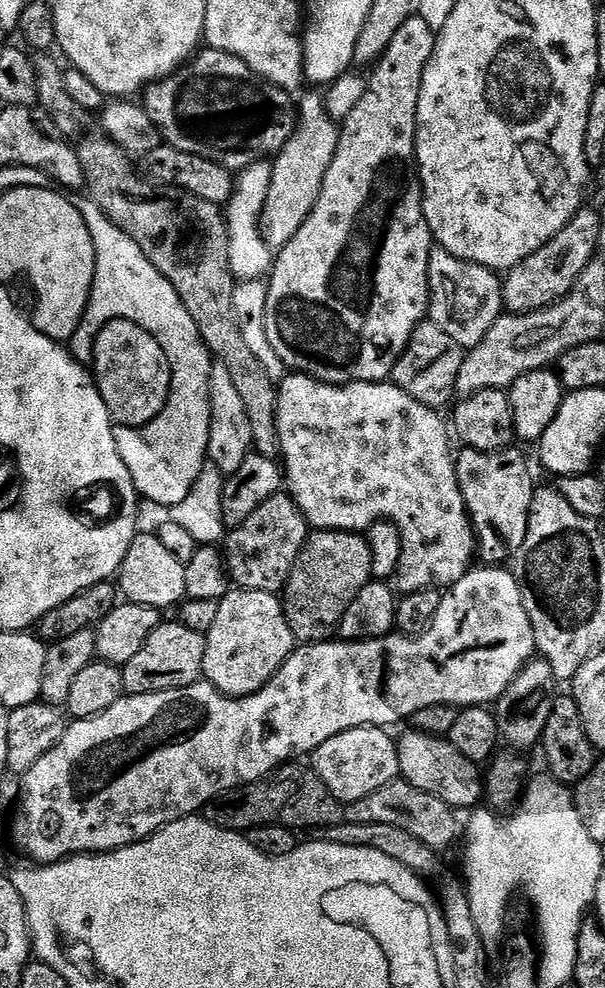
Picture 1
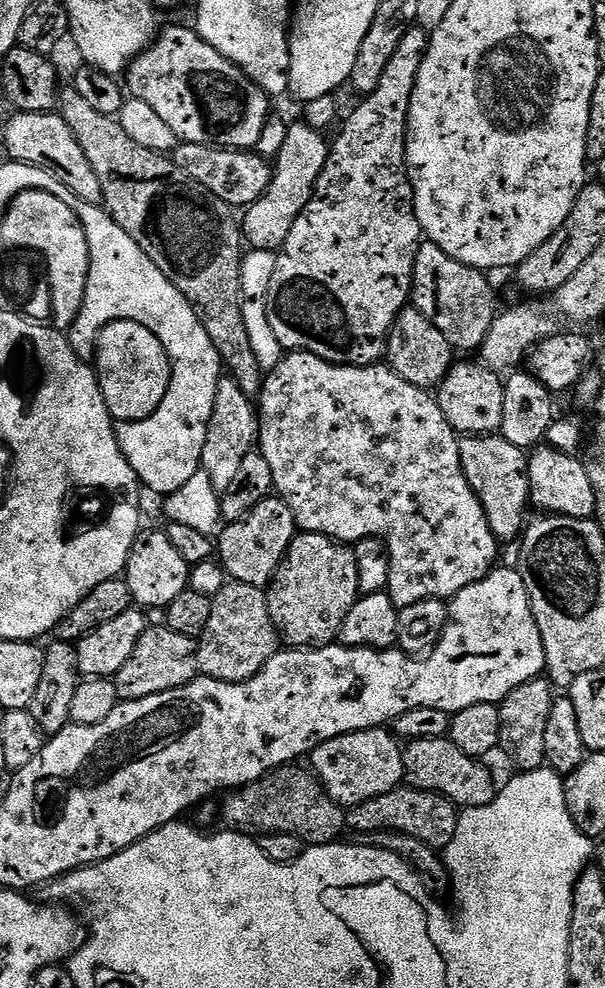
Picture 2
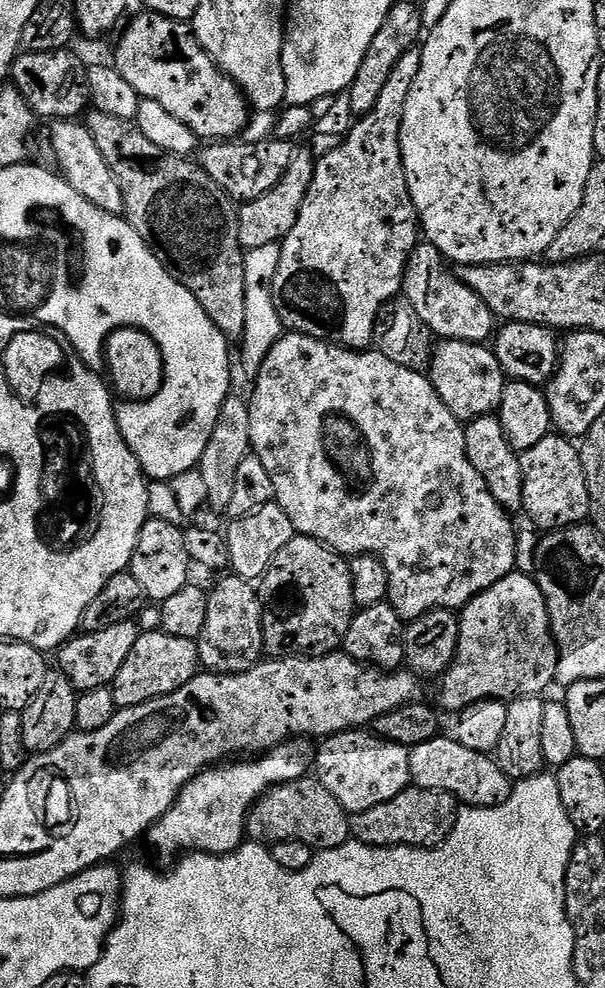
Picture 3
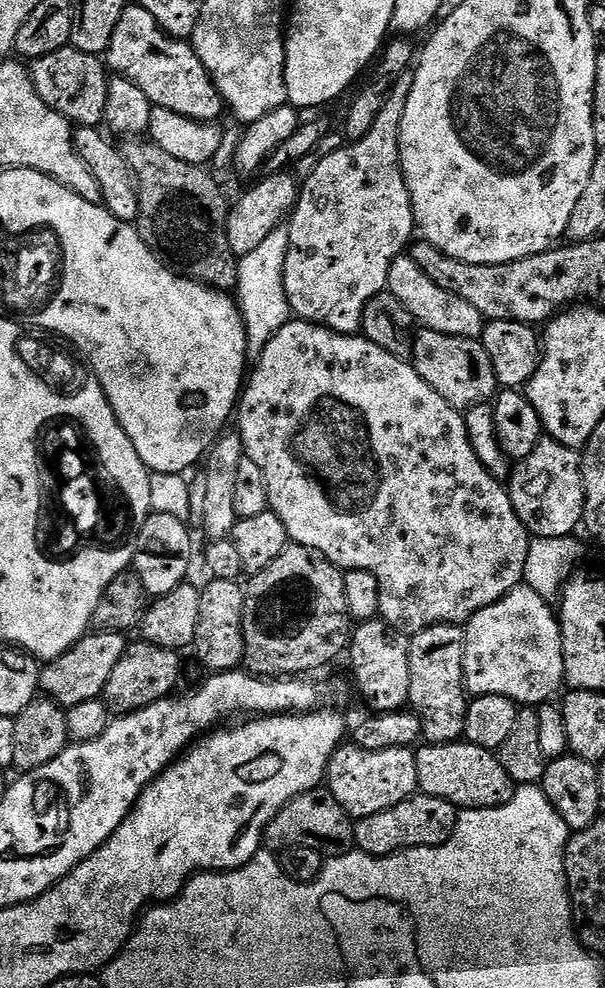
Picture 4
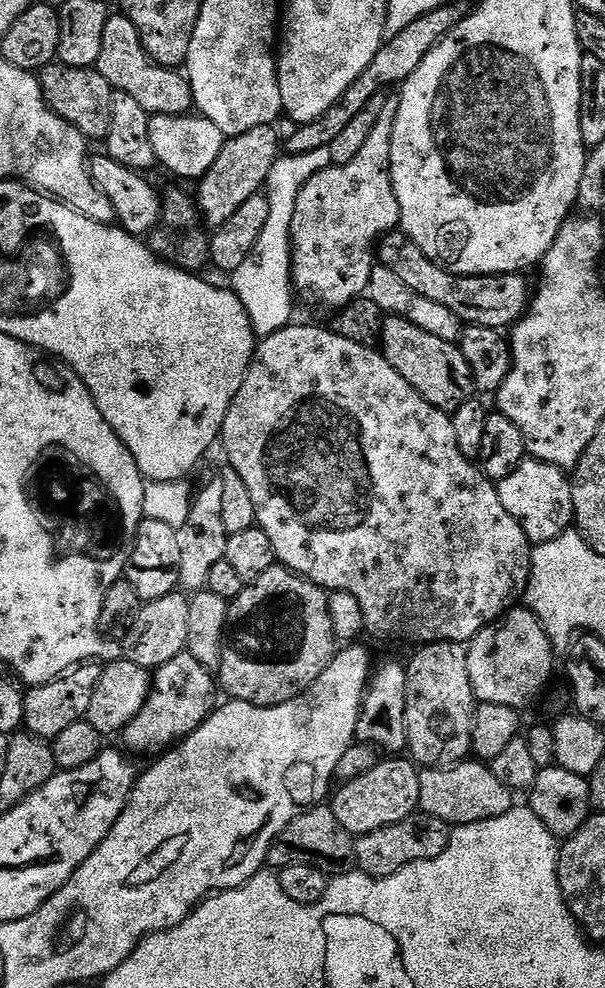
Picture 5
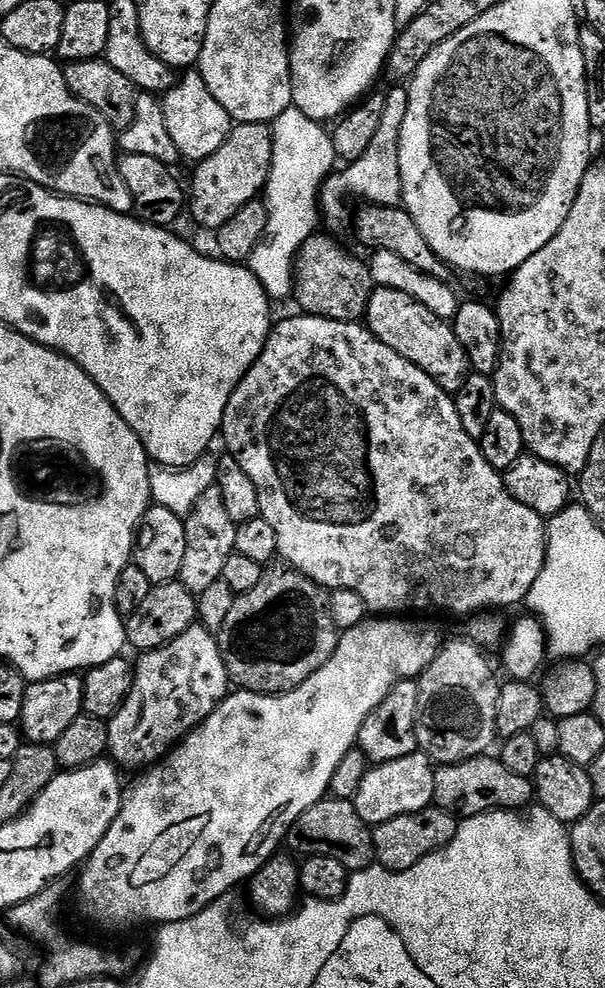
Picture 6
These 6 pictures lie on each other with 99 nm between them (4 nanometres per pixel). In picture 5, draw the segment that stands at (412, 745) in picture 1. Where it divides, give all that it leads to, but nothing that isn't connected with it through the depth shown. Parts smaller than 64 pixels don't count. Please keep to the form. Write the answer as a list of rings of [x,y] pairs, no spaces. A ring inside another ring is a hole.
[[[472,758],[451,766],[428,766],[420,774],[420,808],[452,826],[473,824],[506,814],[514,806],[512,795],[513,789],[504,783],[499,772]]]

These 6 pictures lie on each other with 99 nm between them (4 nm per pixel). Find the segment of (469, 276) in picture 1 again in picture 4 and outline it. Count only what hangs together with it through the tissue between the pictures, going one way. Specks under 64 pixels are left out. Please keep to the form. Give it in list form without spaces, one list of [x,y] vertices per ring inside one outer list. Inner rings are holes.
[[[401,254],[392,263],[387,291],[392,292],[394,298],[398,298],[402,306],[406,306],[406,310],[410,310],[413,321],[417,325],[442,334],[461,336],[471,340],[480,340],[484,335],[486,321],[478,314],[478,310],[474,310],[470,302],[462,302],[458,294],[450,294],[450,290],[442,290],[442,286],[438,286],[438,282],[434,282],[434,278],[430,278],[430,274],[426,274],[426,270],[422,270],[418,262],[412,260],[411,255]]]

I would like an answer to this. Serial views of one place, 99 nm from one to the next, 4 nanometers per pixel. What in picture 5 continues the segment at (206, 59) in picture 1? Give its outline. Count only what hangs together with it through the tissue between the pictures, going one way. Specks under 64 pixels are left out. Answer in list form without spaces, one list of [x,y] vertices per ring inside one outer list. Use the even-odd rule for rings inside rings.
[[[127,14],[109,15],[99,63],[102,65],[104,75],[112,81],[113,85],[120,87],[121,84],[124,90],[139,96],[149,113],[184,114],[191,109],[188,107],[193,107],[194,93],[189,77],[183,71],[161,62],[149,52],[140,34],[139,26]]]

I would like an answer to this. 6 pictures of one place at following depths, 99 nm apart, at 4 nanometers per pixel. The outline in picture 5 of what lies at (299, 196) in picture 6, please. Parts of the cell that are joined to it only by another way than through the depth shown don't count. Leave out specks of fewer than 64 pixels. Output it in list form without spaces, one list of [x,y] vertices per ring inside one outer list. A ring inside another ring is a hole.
[[[331,147],[300,150],[292,155],[296,156],[281,155],[273,169],[270,170],[266,183],[266,190],[271,200],[270,218],[266,220],[266,226],[262,226],[262,234],[250,258],[246,258],[246,262],[242,262],[242,266],[238,266],[230,276],[231,287],[236,289],[241,299],[244,300],[252,319],[253,328],[257,337],[260,338],[274,334],[293,323],[292,223],[294,222],[294,210],[298,206],[298,194],[302,194],[306,182],[310,182],[314,174],[318,174],[323,168],[333,163]]]

